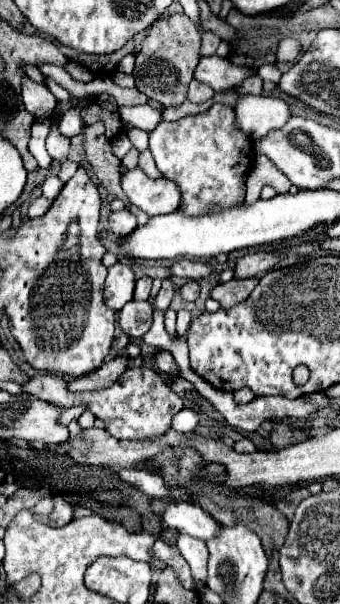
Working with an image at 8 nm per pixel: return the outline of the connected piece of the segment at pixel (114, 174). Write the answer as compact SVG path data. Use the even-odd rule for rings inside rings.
M101 123L87 125L83 129L83 135L85 135L85 153L87 153L89 163L95 169L97 179L111 193L115 193L115 197L123 199L125 205L129 207L131 203L127 201L127 197L121 191L121 161L111 153L111 145L103 133L103 125Z

